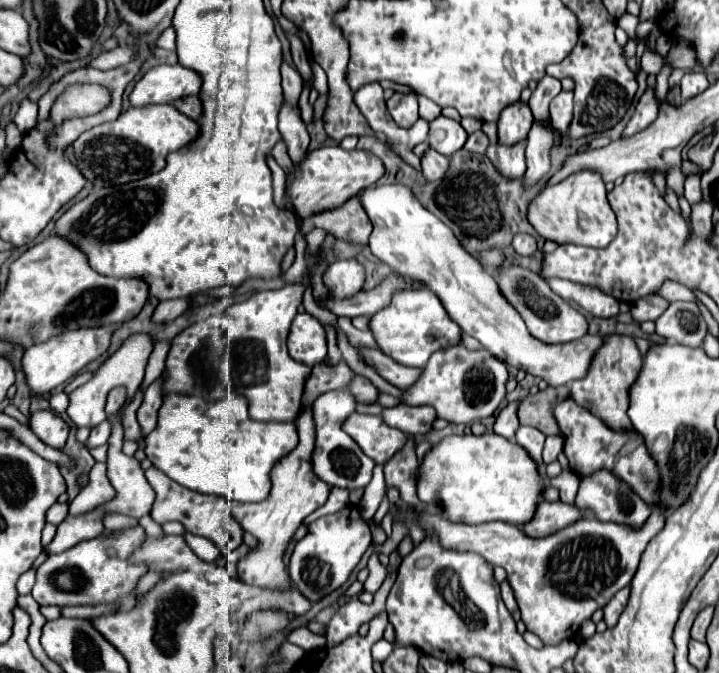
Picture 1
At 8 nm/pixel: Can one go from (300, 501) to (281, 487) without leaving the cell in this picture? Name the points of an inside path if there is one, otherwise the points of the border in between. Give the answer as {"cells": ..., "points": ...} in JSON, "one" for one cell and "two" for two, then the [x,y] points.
{"cells":"one","points":[[286,500]]}

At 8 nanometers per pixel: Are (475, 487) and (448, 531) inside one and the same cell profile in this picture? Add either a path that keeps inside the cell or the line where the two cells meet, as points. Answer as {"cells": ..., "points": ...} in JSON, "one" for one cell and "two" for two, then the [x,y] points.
{"cells":"two","points":[[443,515],[448,517],[448,520],[455,521],[455,523],[478,525],[502,521],[522,528]]}

